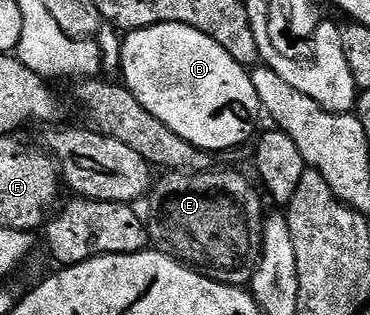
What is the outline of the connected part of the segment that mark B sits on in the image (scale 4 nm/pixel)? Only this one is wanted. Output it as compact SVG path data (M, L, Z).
M156 24L135 28L126 36L129 37L121 44L121 72L125 75L123 83L148 112L163 122L163 126L175 130L179 138L210 154L237 148L254 139L258 131L257 119L262 119L263 109L259 94L255 94L252 75L246 65L235 62L235 58L231 58L231 54L227 54L227 50L223 50L215 38L186 24Z

